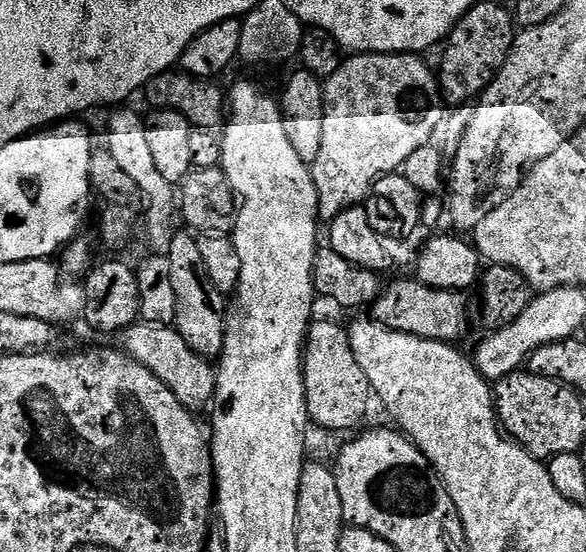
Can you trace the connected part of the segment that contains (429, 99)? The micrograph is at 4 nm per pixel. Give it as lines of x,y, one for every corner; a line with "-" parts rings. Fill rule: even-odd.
356,53
347,56
342,65
336,71
336,75
325,78
322,90
324,91
324,103
326,104
326,114
324,115
324,136
320,143
320,155
316,155
313,165
310,166
310,174
316,183
318,192
318,216
323,222
329,223
338,217
346,209
353,209
361,206
370,195
370,189
381,177
386,177
390,173
397,173
401,170
404,159
416,151
416,147
424,147
435,140
434,132
444,125
444,102
442,100
442,90
438,87
438,78
433,68
422,62
421,56
412,53

